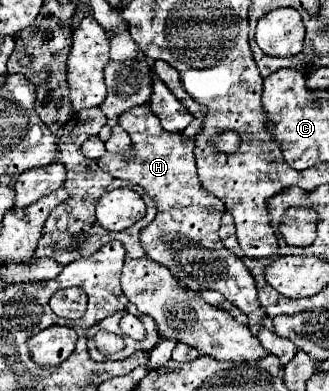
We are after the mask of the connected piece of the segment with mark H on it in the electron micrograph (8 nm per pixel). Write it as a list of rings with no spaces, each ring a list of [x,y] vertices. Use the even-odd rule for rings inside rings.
[[[137,105],[129,111],[125,111],[121,115],[121,127],[129,133],[131,137],[131,151],[129,153],[105,153],[97,163],[103,171],[111,173],[113,177],[117,179],[127,179],[127,181],[133,181],[137,185],[141,185],[145,189],[145,193],[149,193],[149,197],[155,201],[155,205],[159,207],[159,213],[155,217],[155,221],[143,229],[141,233],[141,243],[143,243],[143,249],[145,253],[171,269],[171,273],[175,277],[181,279],[181,283],[187,287],[187,289],[193,289],[193,291],[205,291],[205,289],[213,289],[213,291],[219,291],[221,295],[225,295],[231,303],[235,303],[247,317],[249,317],[249,331],[257,337],[257,333],[261,331],[263,327],[263,319],[267,317],[263,307],[259,305],[259,299],[257,299],[257,287],[255,287],[255,279],[253,275],[249,273],[249,269],[245,267],[245,263],[235,255],[231,253],[229,249],[223,247],[221,239],[219,239],[219,225],[221,225],[221,215],[225,213],[223,209],[223,201],[219,201],[217,197],[213,197],[211,193],[203,191],[201,185],[199,185],[199,179],[197,179],[197,169],[195,169],[195,155],[193,155],[193,147],[195,147],[195,141],[193,139],[185,139],[183,135],[179,133],[169,133],[161,127],[157,115],[149,109],[149,105]]]

